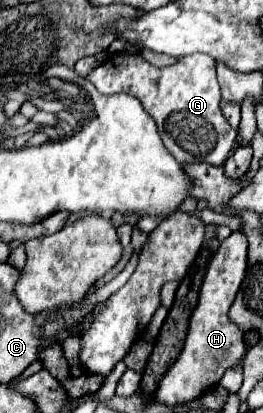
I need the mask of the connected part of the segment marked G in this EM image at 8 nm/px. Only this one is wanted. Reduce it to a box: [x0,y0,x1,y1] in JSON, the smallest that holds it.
[87,53,237,165]

